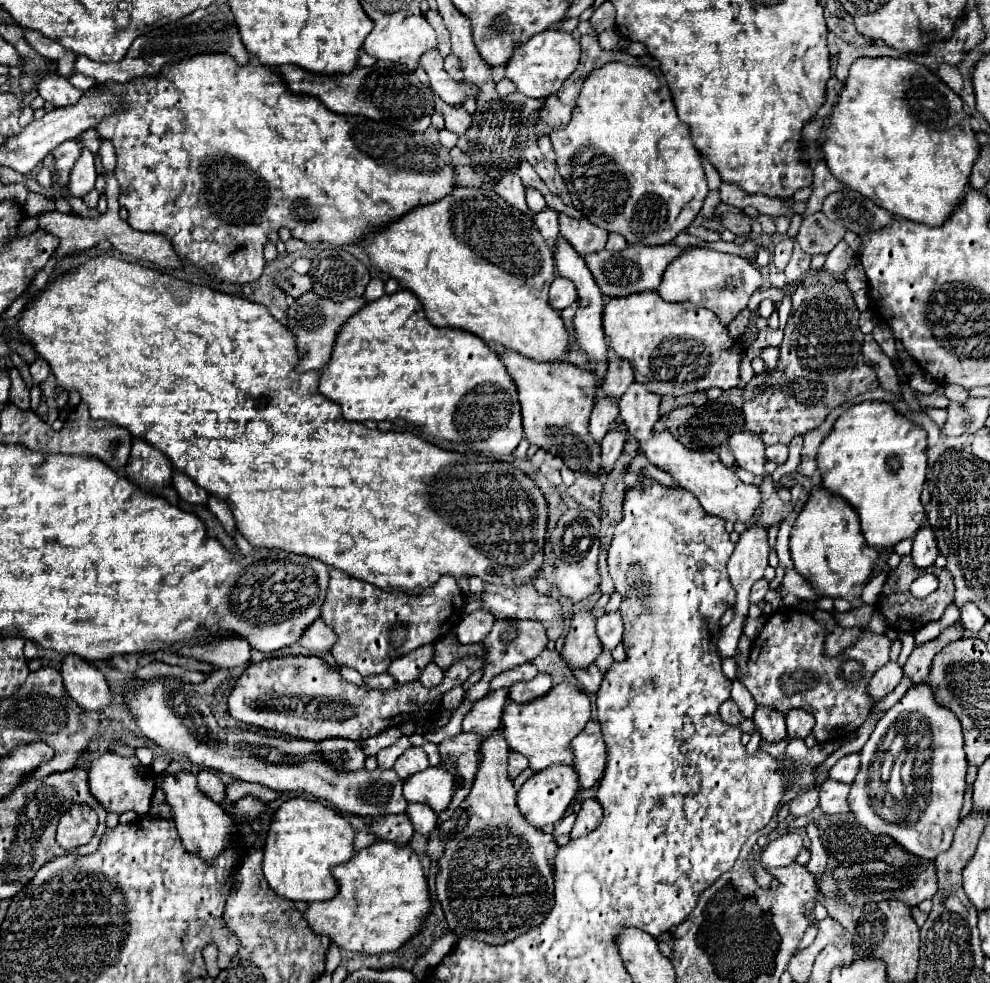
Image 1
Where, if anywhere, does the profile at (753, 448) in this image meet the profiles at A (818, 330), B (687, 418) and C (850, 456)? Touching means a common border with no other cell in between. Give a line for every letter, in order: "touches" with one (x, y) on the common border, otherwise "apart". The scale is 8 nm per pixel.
A: touches (757, 435)
B: touches (733, 432)
C: apart

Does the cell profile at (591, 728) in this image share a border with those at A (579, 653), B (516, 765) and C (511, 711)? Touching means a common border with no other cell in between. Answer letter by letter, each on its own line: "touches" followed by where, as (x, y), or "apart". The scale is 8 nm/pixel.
A: apart
B: apart
C: touches (573, 738)

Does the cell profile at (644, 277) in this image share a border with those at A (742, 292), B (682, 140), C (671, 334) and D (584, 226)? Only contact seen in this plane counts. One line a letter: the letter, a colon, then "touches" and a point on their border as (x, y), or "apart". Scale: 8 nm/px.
A: touches (666, 267)
B: touches (649, 245)
C: touches (631, 293)
D: touches (594, 252)

